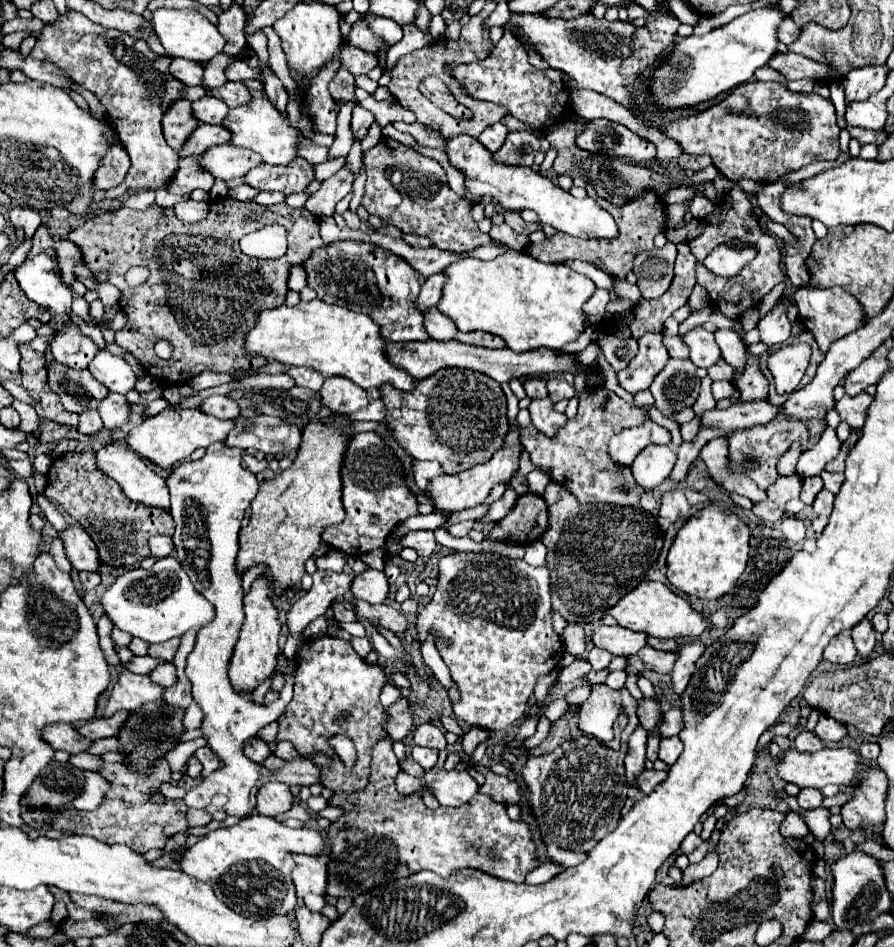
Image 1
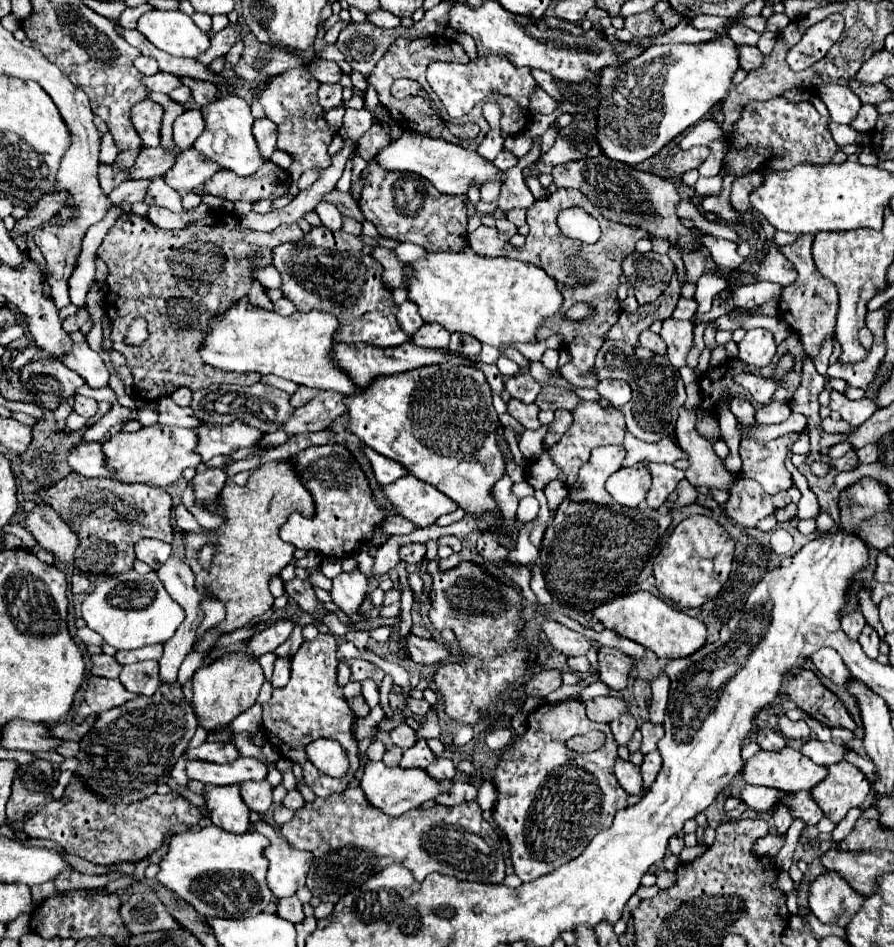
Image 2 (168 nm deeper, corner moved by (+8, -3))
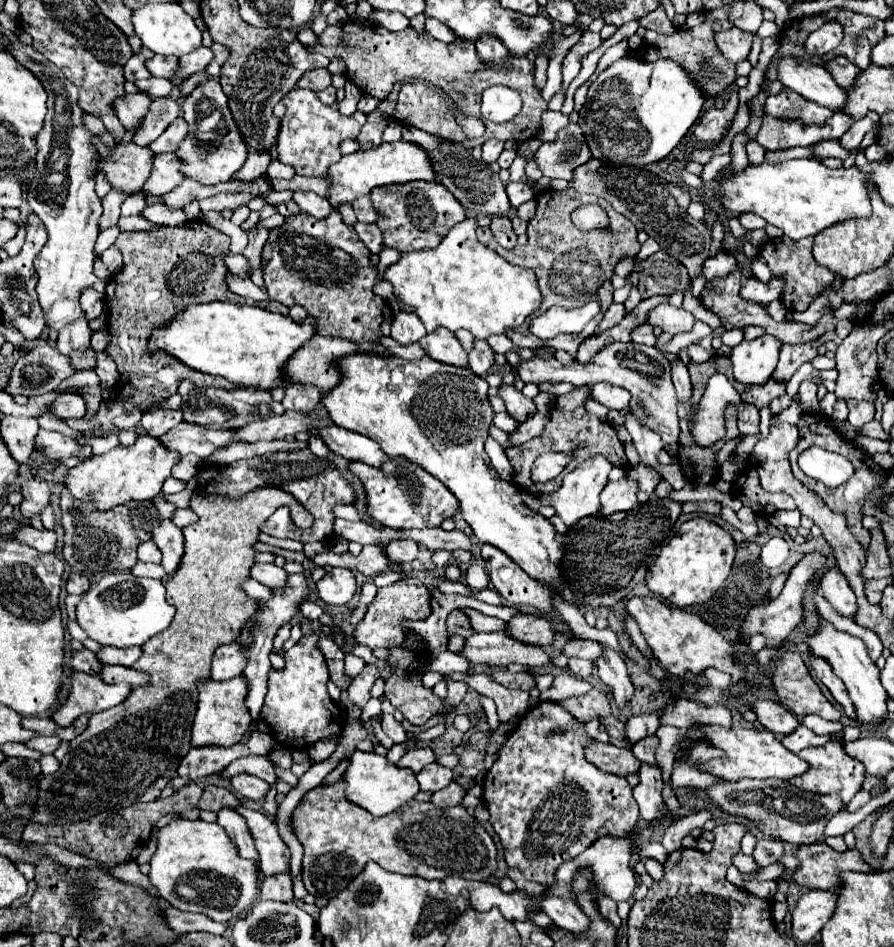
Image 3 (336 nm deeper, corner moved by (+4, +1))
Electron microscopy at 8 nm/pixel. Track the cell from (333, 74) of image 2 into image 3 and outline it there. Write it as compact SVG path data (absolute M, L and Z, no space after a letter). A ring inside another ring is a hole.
M312 69L304 73L304 77L300 77L296 85L304 89L312 89L312 91L322 91L328 85L332 85L332 73L328 69Z

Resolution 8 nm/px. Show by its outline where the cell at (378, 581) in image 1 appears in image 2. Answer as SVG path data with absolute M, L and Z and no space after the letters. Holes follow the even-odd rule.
M360 569L340 573L332 579L332 591L330 591L332 603L336 603L346 615L354 615L358 613L358 607L366 597L366 587L368 579L364 573L360 573Z

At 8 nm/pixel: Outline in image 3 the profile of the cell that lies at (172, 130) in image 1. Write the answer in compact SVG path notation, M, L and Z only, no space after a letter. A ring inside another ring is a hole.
M136 93L136 95L124 95L124 97L116 99L114 109L116 109L120 123L128 131L136 131L136 129L140 129L140 121L144 121L144 113L148 113L150 103L152 103L152 99L148 95Z

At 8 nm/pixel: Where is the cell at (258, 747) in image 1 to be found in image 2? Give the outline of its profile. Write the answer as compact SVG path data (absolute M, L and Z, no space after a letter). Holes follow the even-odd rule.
M202 743L196 749L188 749L186 751L186 759L188 761L210 761L210 763L228 763L234 761L238 755L236 747L232 743Z

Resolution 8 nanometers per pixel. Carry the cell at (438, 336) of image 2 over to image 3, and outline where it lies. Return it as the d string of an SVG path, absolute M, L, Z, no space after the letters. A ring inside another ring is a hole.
M436 329L436 333L428 333L420 339L420 345L436 361L450 365L468 365L468 353L462 349L456 335L448 329Z

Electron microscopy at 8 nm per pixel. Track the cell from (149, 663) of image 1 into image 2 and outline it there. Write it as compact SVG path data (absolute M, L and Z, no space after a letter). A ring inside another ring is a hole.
M100 653L100 655L92 655L92 669L90 669L92 675L108 677L108 679L118 679L120 669L122 669L120 663L112 661L110 655L104 655L104 653Z

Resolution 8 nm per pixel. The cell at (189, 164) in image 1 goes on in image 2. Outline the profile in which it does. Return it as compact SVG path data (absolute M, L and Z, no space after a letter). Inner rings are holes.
M122 181L110 195L110 203L120 203L120 201L128 201L128 203L136 203L142 201L146 197L146 187L148 181Z

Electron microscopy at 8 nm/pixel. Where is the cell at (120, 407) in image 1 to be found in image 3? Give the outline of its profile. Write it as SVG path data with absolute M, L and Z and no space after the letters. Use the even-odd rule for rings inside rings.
M64 393L52 403L50 413L54 413L56 417L62 417L62 419L66 419L66 417L80 419L86 415L86 401L78 393Z

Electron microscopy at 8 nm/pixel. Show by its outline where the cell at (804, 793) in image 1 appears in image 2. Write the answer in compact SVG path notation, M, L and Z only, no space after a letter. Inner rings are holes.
M786 807L778 809L778 811L776 811L776 815L774 815L774 825L776 825L778 835L786 835L786 831L788 831L790 823L792 823L792 817L790 817L790 813L786 811Z

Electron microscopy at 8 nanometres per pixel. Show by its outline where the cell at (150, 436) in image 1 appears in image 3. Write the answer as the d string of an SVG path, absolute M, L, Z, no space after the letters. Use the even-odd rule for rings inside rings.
M138 433L134 445L118 445L104 455L94 455L92 459L72 467L66 475L66 487L76 499L92 499L100 511L128 503L152 499L162 491L162 483L172 475L174 465L178 465L180 455L164 449L160 441L148 433Z

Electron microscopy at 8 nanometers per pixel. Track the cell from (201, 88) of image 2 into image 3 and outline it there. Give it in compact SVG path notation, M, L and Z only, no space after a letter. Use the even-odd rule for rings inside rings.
M154 55L146 65L148 65L148 69L150 69L150 73L154 77L164 77L164 79L172 79L180 71L178 57L160 57L160 55Z

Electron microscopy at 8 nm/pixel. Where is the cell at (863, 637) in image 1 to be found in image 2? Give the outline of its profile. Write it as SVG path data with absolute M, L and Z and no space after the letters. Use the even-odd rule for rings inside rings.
M846 611L840 615L840 627L850 639L858 639L864 625L866 625L866 621L860 611Z

